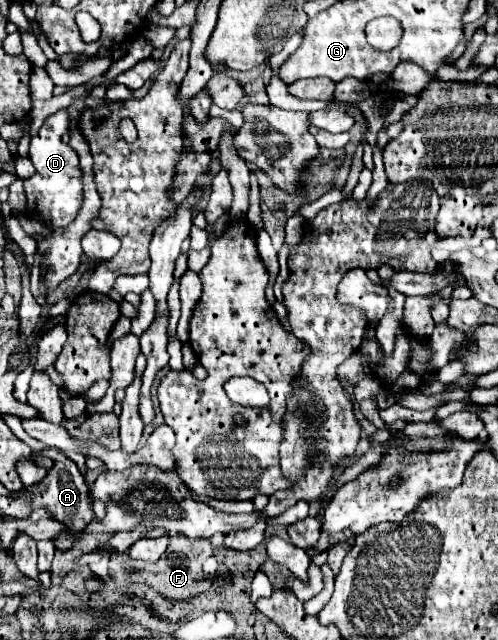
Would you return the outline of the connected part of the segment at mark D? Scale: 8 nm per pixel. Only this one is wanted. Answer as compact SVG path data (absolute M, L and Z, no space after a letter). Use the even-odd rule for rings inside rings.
M65 111L49 115L43 127L37 131L37 135L31 139L31 147L29 147L29 159L35 165L35 175L23 181L23 189L27 195L27 215L41 223L47 223L49 229L67 227L79 213L83 201L79 155L71 145L59 139L59 135L63 133L65 133ZM43 189L51 189L51 191L45 193L43 197Z

